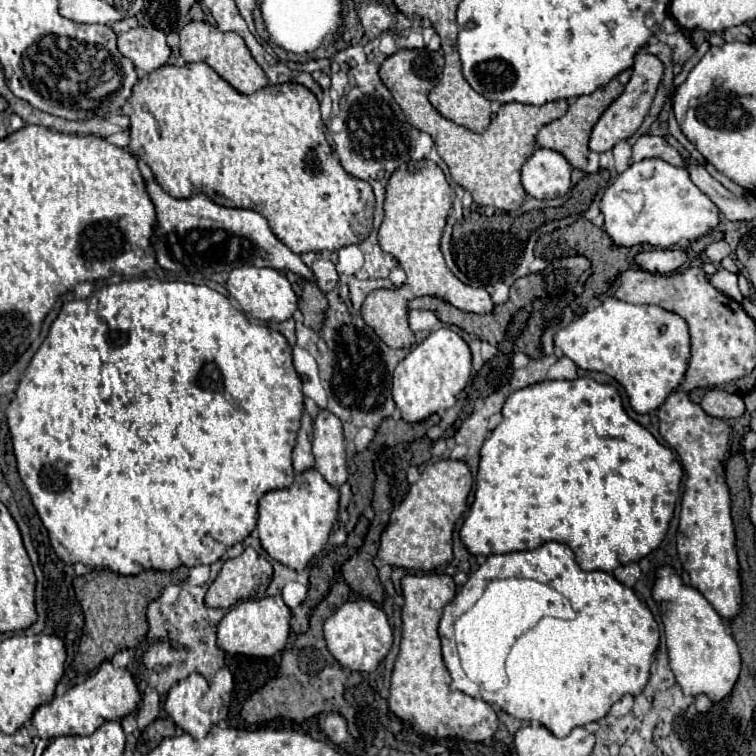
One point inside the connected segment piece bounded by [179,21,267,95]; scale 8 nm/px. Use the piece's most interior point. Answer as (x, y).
(227, 53)

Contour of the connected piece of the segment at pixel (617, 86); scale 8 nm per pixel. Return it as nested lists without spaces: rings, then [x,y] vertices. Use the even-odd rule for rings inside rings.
[[[625,69],[623,73],[619,73],[615,79],[611,79],[607,85],[599,87],[597,91],[593,91],[591,95],[583,95],[583,97],[577,97],[571,105],[569,105],[569,111],[551,121],[549,125],[545,125],[539,133],[537,133],[537,147],[547,147],[547,149],[553,149],[561,155],[565,155],[565,159],[575,167],[575,169],[585,169],[587,167],[587,157],[589,157],[589,135],[591,135],[591,129],[593,125],[599,121],[601,113],[623,93],[629,77],[631,77],[633,69]]]

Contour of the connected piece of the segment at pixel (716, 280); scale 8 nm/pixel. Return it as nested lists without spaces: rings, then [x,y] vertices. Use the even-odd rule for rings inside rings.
[[[719,267],[717,273],[715,273],[713,277],[709,277],[709,281],[711,281],[721,293],[725,293],[725,295],[731,297],[731,299],[735,299],[737,303],[743,301],[743,295],[741,295],[741,291],[739,291],[739,287],[737,287],[737,275],[733,275],[733,273],[725,271],[723,267]]]

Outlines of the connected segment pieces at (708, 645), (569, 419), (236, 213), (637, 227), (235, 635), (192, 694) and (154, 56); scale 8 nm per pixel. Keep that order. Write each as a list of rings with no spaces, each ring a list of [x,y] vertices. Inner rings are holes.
[[[663,567],[653,585],[653,599],[659,603],[665,625],[665,639],[669,651],[669,665],[685,695],[707,695],[711,701],[721,701],[731,695],[739,671],[741,657],[735,639],[727,631],[727,621],[709,605],[709,601],[693,587],[683,585],[673,567]]]
[[[579,377],[573,381],[541,381],[535,385],[529,385],[525,389],[515,391],[507,397],[503,405],[503,421],[489,433],[481,447],[481,461],[479,461],[479,473],[477,473],[477,487],[475,487],[475,501],[469,509],[469,515],[463,521],[463,527],[459,531],[461,541],[473,555],[495,555],[495,553],[513,553],[513,551],[529,551],[537,549],[543,543],[557,541],[567,547],[577,557],[577,563],[583,571],[607,571],[613,573],[619,565],[633,563],[649,555],[653,549],[659,547],[663,541],[669,521],[675,511],[675,503],[679,499],[679,487],[681,487],[681,475],[683,469],[669,447],[661,445],[645,427],[641,427],[637,421],[633,421],[621,403],[619,391],[613,385],[597,383],[589,377]]]
[[[147,181],[147,191],[151,201],[157,209],[157,225],[151,237],[151,245],[157,255],[157,263],[173,273],[203,273],[205,277],[211,277],[213,273],[231,273],[237,267],[253,265],[253,267],[273,267],[277,271],[287,269],[303,277],[305,281],[315,281],[313,271],[301,261],[299,255],[295,255],[285,243],[281,243],[273,231],[269,229],[267,219],[261,213],[255,213],[251,209],[227,209],[221,205],[215,205],[207,195],[193,195],[189,199],[173,199],[169,197],[155,181]]]
[[[643,159],[633,163],[625,173],[621,173],[613,185],[607,187],[601,199],[601,213],[605,215],[605,231],[613,239],[615,245],[637,245],[649,243],[653,247],[673,247],[683,241],[695,241],[707,233],[711,233],[719,225],[719,209],[717,205],[691,181],[689,171],[681,167],[673,167],[663,159]]]
[[[281,595],[241,601],[233,605],[229,613],[221,619],[217,629],[217,645],[233,655],[271,657],[279,653],[289,639],[289,619],[291,609],[285,605]]]
[[[193,673],[181,683],[175,683],[167,695],[165,711],[171,719],[195,739],[207,737],[213,725],[217,725],[217,715],[213,711],[205,711],[199,707],[201,697],[209,691],[209,683],[203,675]]]
[[[135,27],[123,35],[119,35],[119,51],[133,59],[137,71],[151,73],[153,69],[165,65],[171,55],[171,47],[167,45],[167,35],[159,29]]]

